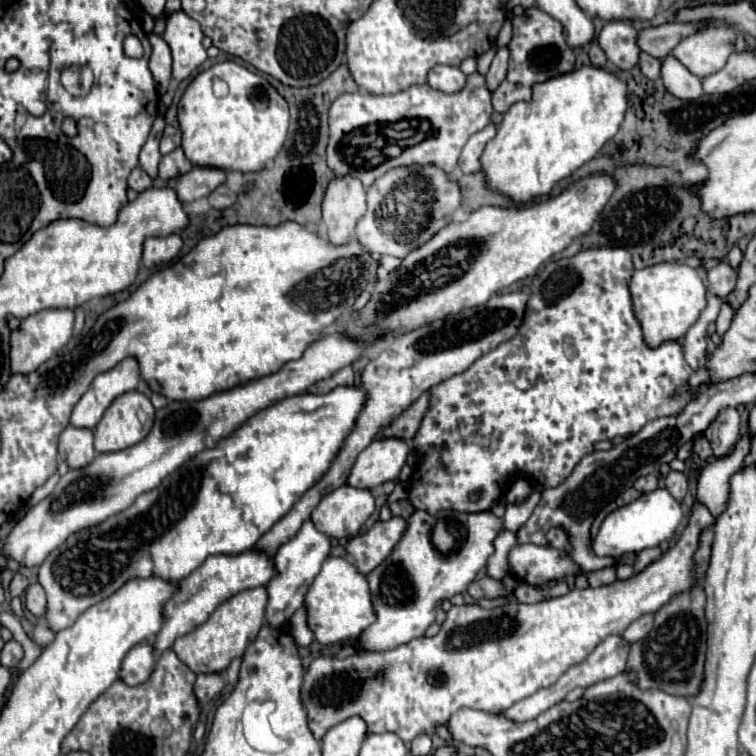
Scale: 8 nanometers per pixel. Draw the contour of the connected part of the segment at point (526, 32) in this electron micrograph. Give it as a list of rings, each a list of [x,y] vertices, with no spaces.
[[[527,8],[525,14],[513,18],[513,38],[509,42],[511,58],[507,78],[493,92],[493,108],[507,112],[515,102],[531,98],[531,86],[575,68],[575,54],[567,46],[561,24],[539,8]]]

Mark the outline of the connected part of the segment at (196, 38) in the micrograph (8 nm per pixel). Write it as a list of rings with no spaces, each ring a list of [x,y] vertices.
[[[183,10],[175,12],[167,20],[163,40],[173,52],[173,80],[185,80],[197,66],[207,60],[207,52],[201,44],[203,30],[199,22],[191,20]]]

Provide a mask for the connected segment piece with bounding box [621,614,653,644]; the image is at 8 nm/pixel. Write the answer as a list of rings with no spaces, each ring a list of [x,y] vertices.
[[[651,614],[651,616],[641,616],[641,618],[635,620],[621,636],[623,636],[625,642],[633,644],[633,642],[641,640],[643,636],[647,636],[647,632],[651,630],[651,624],[653,624],[653,614]]]

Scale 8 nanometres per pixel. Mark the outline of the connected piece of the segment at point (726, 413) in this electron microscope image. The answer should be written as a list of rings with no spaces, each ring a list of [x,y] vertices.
[[[735,408],[723,410],[715,418],[715,422],[705,430],[705,438],[707,438],[715,458],[727,456],[739,438],[739,414],[737,414],[737,410]]]

